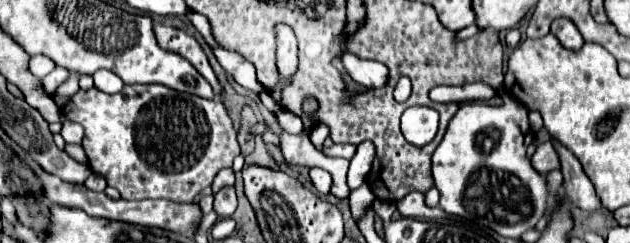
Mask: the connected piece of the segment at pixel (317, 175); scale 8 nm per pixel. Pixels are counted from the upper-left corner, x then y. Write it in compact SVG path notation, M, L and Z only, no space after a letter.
M313 166L313 168L309 168L309 178L319 193L323 195L330 193L332 177L327 170Z

